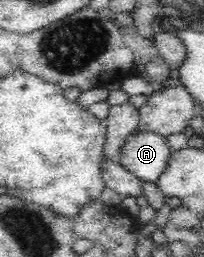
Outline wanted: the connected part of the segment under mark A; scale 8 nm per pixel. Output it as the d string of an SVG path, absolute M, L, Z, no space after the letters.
M137 128L120 152L120 165L144 183L157 183L168 168L171 152L164 137L151 132L140 133Z

